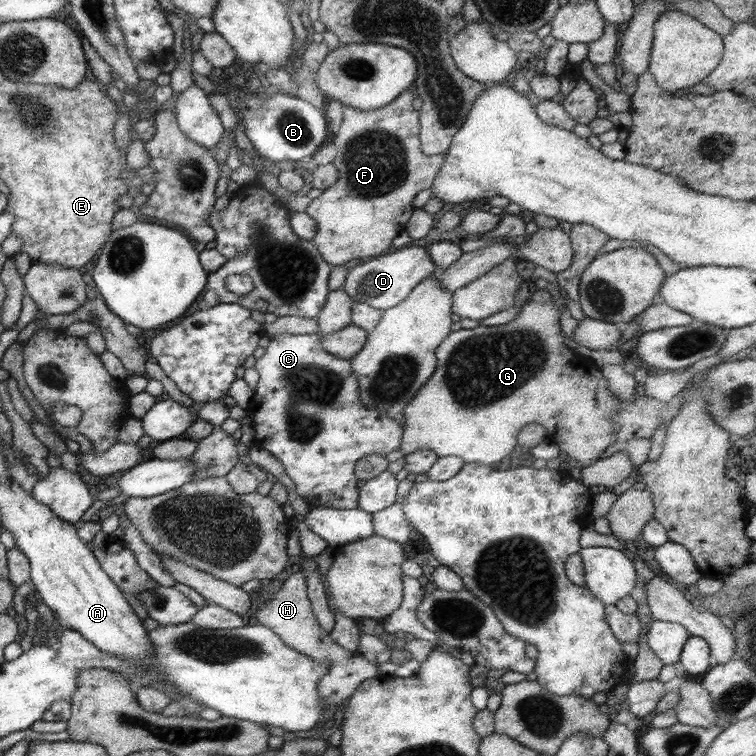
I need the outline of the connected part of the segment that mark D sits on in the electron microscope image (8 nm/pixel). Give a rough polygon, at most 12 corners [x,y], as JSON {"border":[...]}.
{"border":[[425,247],[363,260],[340,287],[384,311],[437,270]]}

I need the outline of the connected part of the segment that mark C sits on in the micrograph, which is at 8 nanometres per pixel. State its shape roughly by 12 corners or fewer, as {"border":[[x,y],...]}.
{"border":[[315,334],[257,353],[253,445],[308,508],[358,508],[399,422]]}

